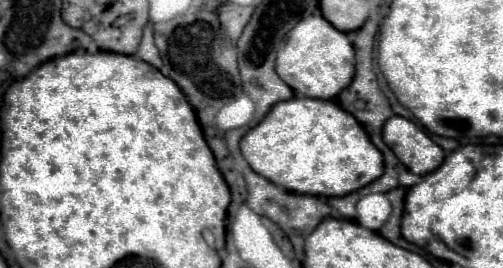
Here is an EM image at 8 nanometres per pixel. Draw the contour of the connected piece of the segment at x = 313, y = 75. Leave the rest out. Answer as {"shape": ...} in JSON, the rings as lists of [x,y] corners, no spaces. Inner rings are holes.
{"shape":[[[308,16],[300,20],[284,38],[278,58],[276,72],[278,76],[298,94],[318,100],[334,100],[344,88],[350,86],[354,78],[354,46],[349,35],[356,35],[358,30],[340,32],[328,20],[318,16]]]}

